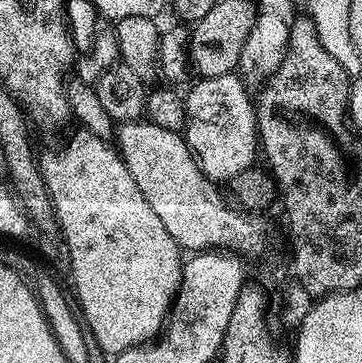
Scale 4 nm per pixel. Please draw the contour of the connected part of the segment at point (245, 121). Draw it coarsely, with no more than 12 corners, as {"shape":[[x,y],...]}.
{"shape":[[240,75],[183,96],[183,137],[209,180],[236,181],[259,156]]}

